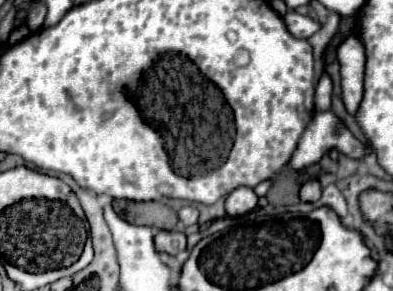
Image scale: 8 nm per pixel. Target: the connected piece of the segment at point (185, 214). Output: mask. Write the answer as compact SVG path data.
M185 206L185 208L179 210L179 220L181 220L185 226L197 224L197 220L199 220L199 210L193 208L193 206Z

